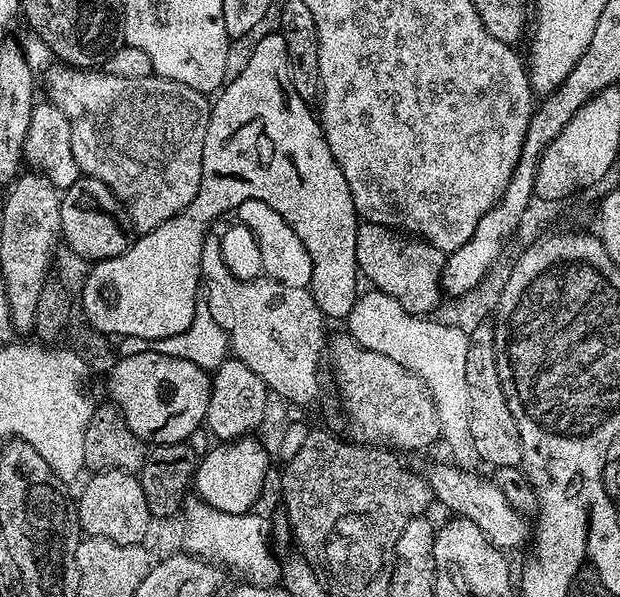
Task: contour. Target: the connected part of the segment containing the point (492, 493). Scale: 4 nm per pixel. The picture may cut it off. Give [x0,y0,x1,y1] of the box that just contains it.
[427,462,531,552]

